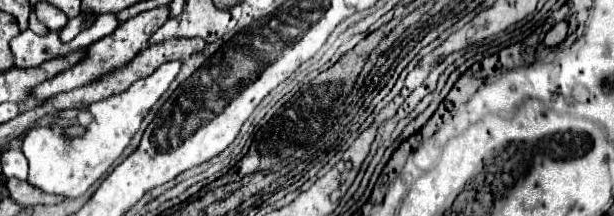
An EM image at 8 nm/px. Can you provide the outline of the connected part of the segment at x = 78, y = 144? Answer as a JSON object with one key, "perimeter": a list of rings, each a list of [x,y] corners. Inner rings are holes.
{"perimeter":[[[180,61],[164,63],[146,79],[138,79],[138,83],[132,83],[124,93],[88,105],[92,121],[84,127],[86,131],[80,137],[56,135],[50,127],[28,129],[22,137],[22,147],[20,147],[30,165],[28,183],[32,187],[42,189],[44,193],[54,193],[70,199],[82,197],[88,191],[88,187],[94,185],[130,145],[146,113],[156,105],[156,101],[168,91],[170,83],[176,79],[180,65],[182,65]]]}

